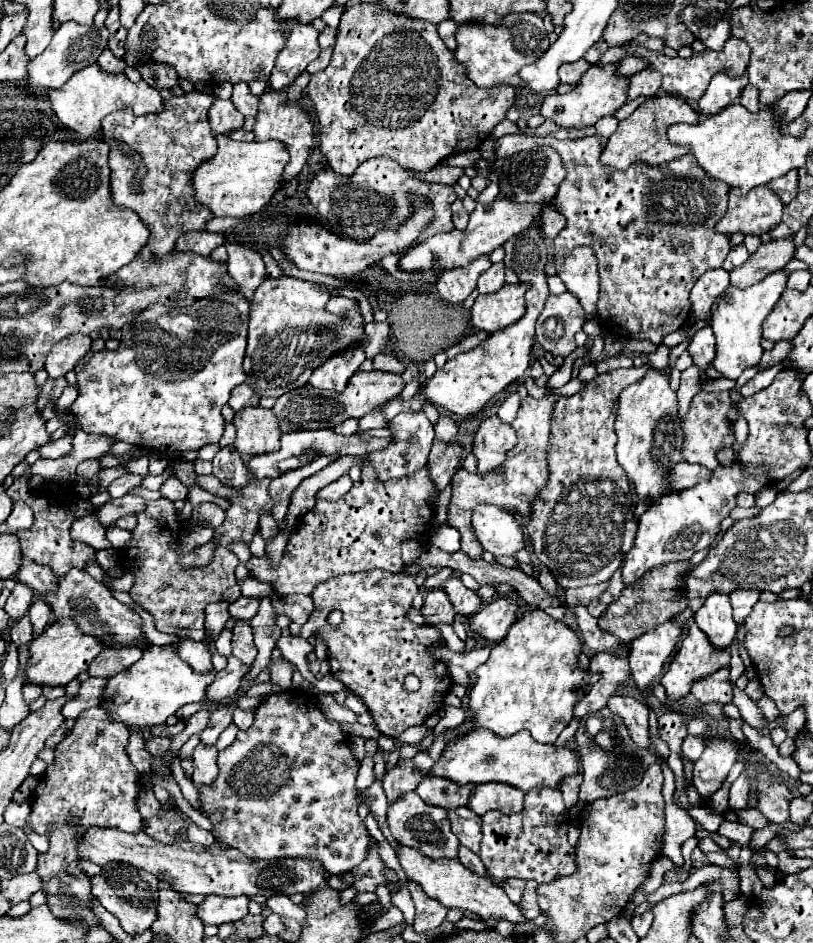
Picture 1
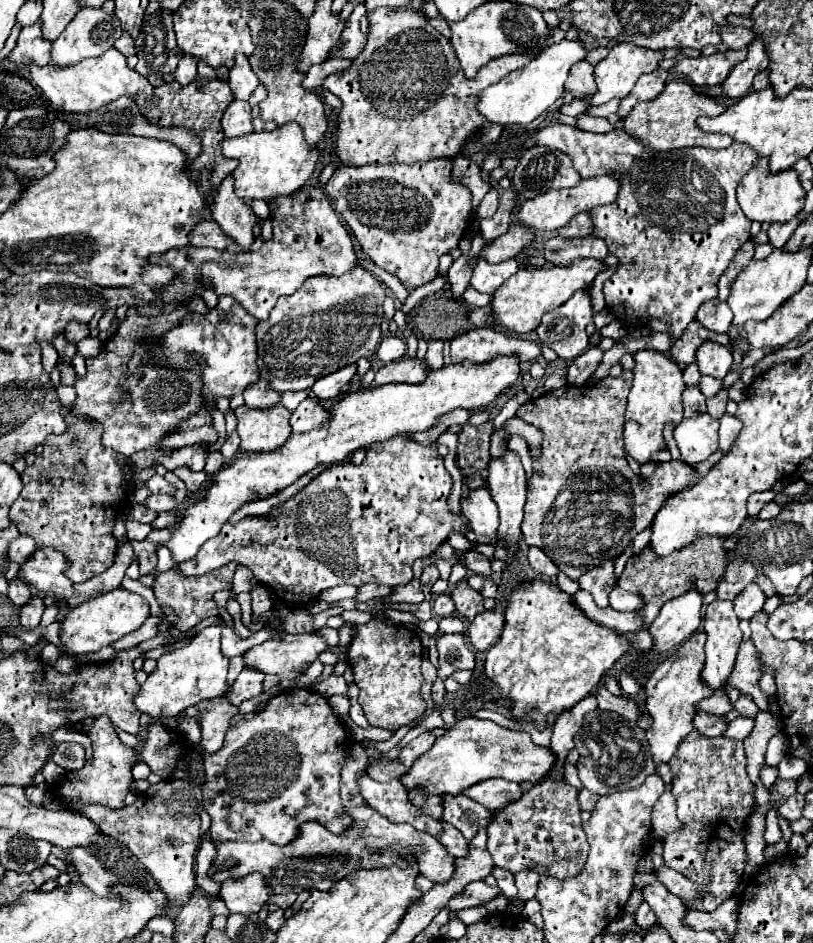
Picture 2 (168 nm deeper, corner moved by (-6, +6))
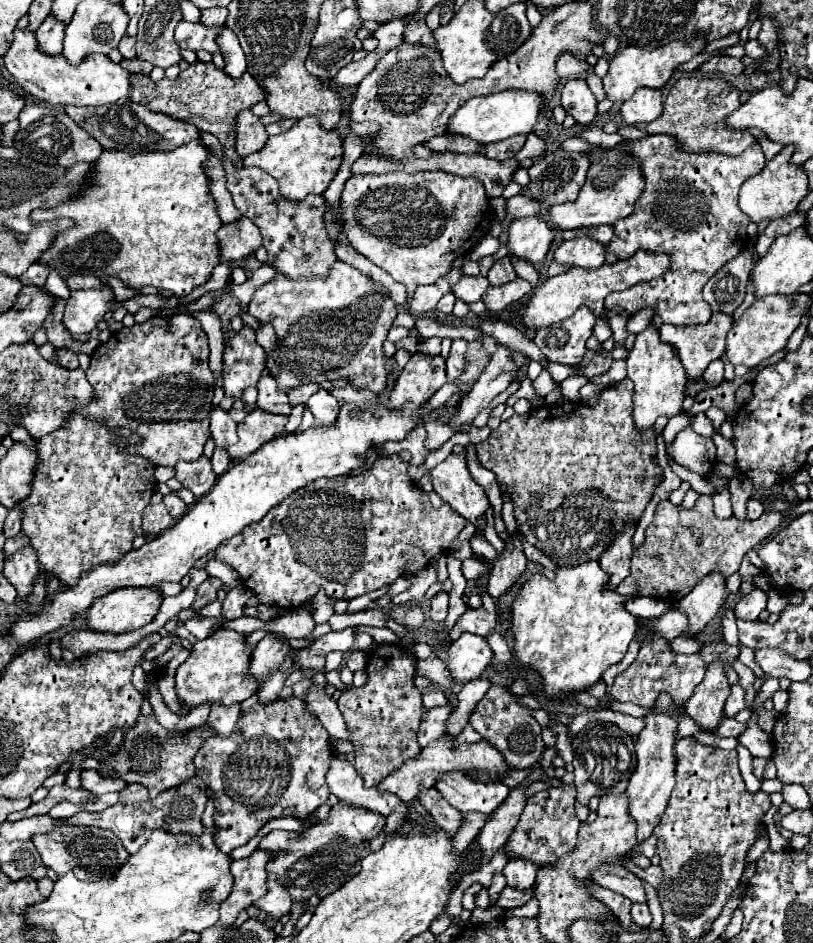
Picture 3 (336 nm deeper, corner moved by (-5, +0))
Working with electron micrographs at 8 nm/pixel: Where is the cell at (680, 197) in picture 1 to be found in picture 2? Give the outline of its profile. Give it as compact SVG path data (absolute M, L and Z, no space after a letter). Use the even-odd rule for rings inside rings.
M554 124L538 130L534 138L540 146L562 150L564 154L568 154L582 178L592 178L600 174L610 174L620 180L632 178L632 184L620 186L620 194L614 204L592 210L592 236L602 238L610 254L618 258L618 268L614 276L604 282L604 300L612 314L624 324L648 324L652 318L658 318L672 326L670 336L672 340L678 340L686 326L694 320L698 308L706 300L718 296L716 284L720 274L726 270L738 248L746 240L750 240L752 220L744 218L744 212L736 202L736 186L742 176L756 164L756 150L748 150L748 146L740 146L740 142L734 142L730 148L724 150L682 148L658 152L648 150L638 138L634 138L626 130L596 134L566 124ZM624 156L630 156L630 168L620 164L620 158Z

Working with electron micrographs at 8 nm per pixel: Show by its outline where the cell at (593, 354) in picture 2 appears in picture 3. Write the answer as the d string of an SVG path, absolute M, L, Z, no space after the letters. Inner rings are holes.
M713 312L707 324L677 328L663 324L659 328L661 340L665 344L673 344L679 350L679 358L687 370L689 378L701 378L703 368L711 360L717 360L725 350L727 332L733 326L731 314Z

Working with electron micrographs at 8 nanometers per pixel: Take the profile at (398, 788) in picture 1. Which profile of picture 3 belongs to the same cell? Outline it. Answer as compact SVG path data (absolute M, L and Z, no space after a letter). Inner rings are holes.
M449 704L429 710L427 718L421 722L419 732L417 732L417 742L419 742L421 748L425 748L433 740L439 740L439 738L445 736L445 722L447 722L449 714L451 714L451 706Z

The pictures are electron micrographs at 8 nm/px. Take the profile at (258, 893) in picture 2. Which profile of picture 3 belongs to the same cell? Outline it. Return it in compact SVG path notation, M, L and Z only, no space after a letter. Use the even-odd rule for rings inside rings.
M269 874L267 876L267 894L255 902L255 908L265 912L269 918L279 920L285 914L289 914L291 904L293 904L293 900L291 900L289 892L275 880L275 876Z

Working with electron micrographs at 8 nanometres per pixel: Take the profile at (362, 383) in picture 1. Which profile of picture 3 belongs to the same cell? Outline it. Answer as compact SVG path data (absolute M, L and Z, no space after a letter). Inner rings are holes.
M415 352L411 362L401 370L393 386L387 390L387 400L393 408L403 406L405 400L415 404L427 402L447 382L445 360L441 356L427 356Z

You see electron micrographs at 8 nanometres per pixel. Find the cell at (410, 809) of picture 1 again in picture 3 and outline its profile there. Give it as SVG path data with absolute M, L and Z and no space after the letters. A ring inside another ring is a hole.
M331 758L331 768L327 772L327 784L331 792L353 806L367 808L371 812L379 812L383 816L389 816L395 806L399 806L399 796L391 792L383 792L379 788L365 788L363 778L357 774L351 762Z

